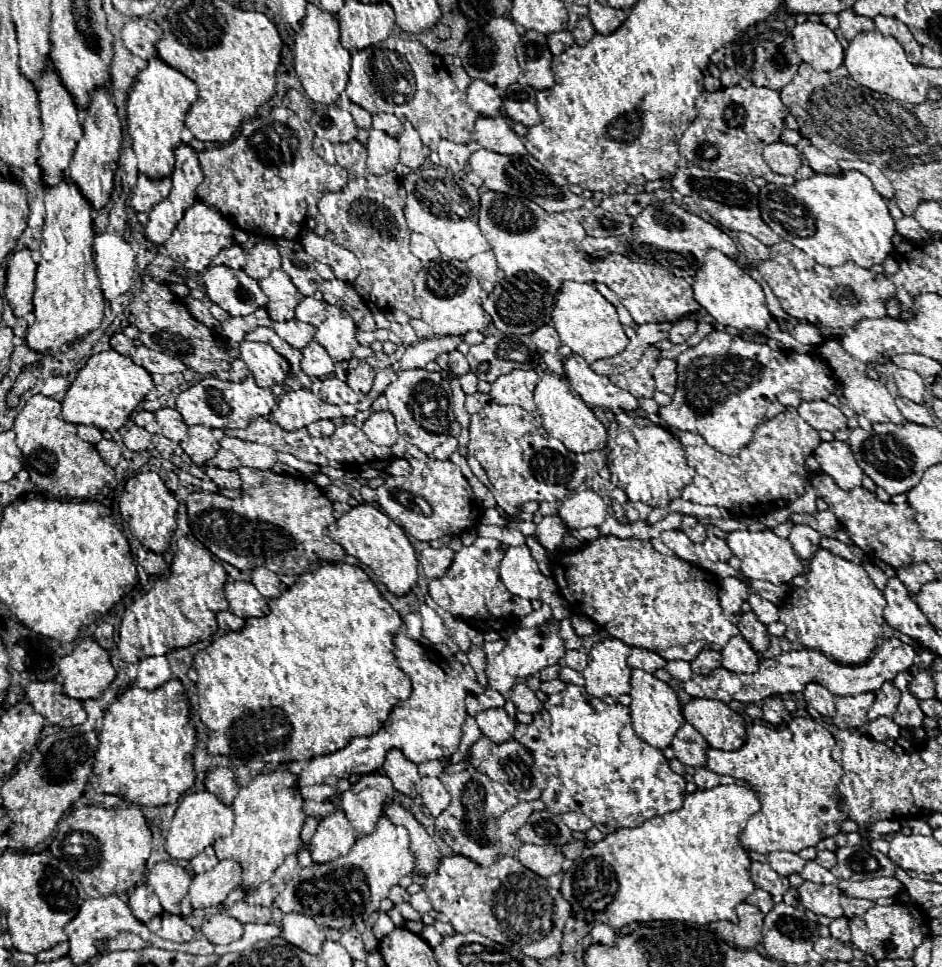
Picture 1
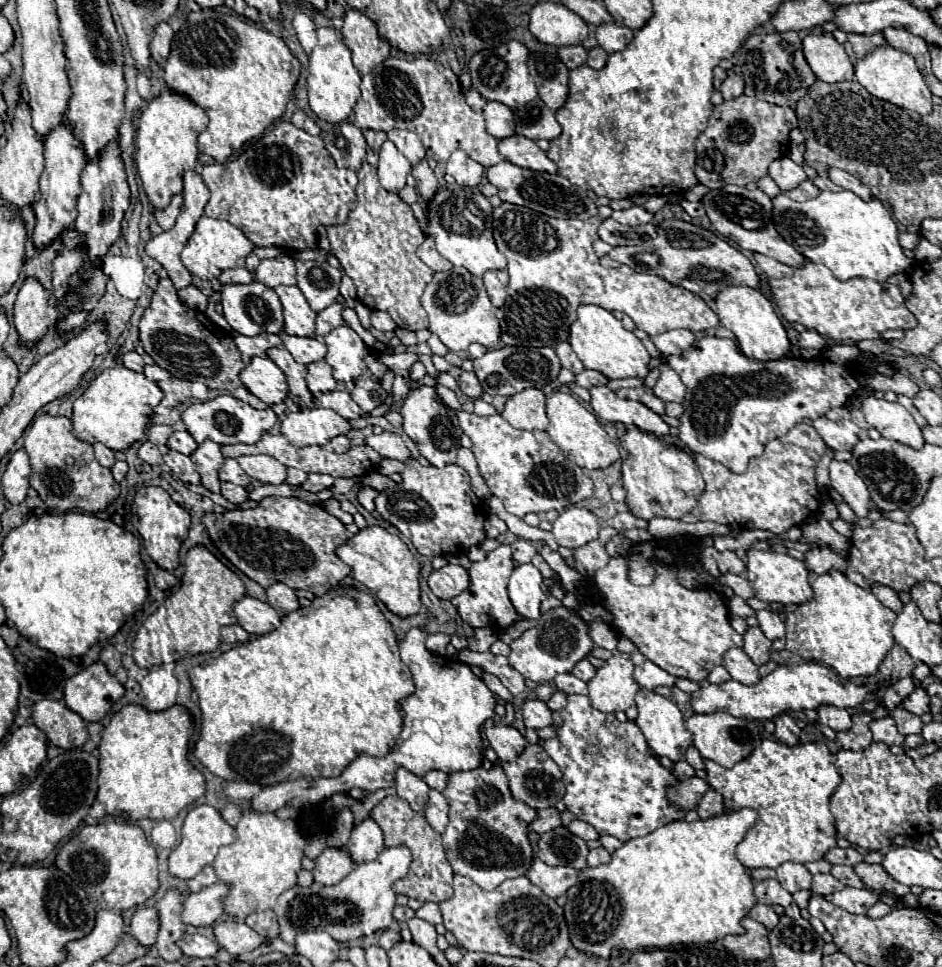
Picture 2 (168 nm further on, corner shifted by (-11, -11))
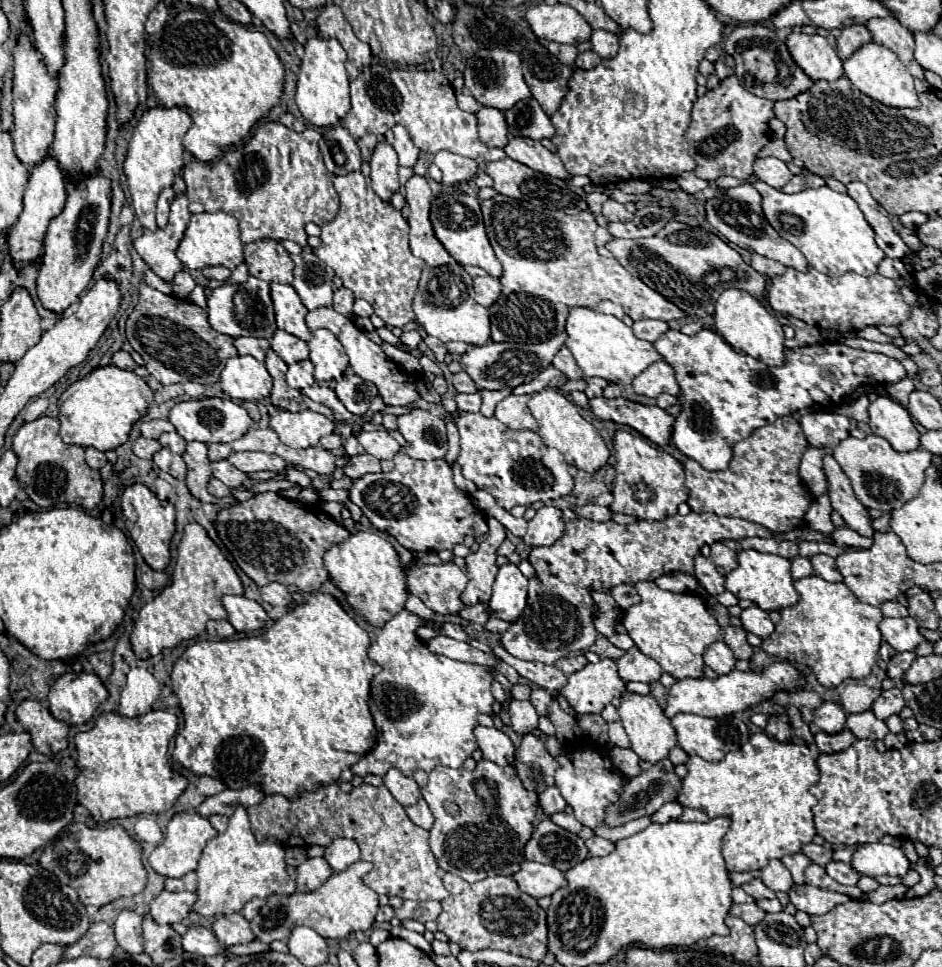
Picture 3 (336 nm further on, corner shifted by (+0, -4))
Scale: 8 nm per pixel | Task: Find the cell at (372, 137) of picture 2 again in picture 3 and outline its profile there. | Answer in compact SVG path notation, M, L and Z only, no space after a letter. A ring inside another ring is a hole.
M368 134L368 136L364 136L364 138L358 140L358 146L360 146L360 150L362 150L362 160L366 160L366 162L370 160L376 142L378 142L378 138L376 138L374 134Z

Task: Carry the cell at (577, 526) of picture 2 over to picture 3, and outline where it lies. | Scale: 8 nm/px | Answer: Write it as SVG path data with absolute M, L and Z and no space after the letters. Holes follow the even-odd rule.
M544 506L528 522L528 532L524 534L522 540L528 546L552 546L564 534L566 522L562 518L562 510L556 506Z

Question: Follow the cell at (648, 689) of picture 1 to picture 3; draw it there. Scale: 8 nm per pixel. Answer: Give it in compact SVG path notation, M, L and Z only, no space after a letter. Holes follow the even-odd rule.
M624 692L620 700L622 700L622 704L618 708L618 714L620 714L620 722L622 722L622 726L630 738L632 750L642 760L648 760L652 764L666 758L678 740L676 740L676 730L674 730L670 718L664 714L664 710L656 702L656 698L650 694L642 696L642 694L634 694L634 692Z

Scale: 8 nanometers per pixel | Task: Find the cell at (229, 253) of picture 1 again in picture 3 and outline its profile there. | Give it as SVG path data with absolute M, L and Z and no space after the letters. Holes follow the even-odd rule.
M208 266L202 272L204 272L204 276L208 280L214 278L214 280L220 280L220 282L226 282L230 278L230 274L232 274L232 270L228 270L226 266Z

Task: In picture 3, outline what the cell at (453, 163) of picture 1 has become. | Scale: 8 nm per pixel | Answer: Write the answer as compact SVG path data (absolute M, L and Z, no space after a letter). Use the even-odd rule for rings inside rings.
M438 152L434 156L434 164L442 170L444 178L442 184L446 186L456 186L462 182L470 182L476 176L476 162L472 158L454 154L454 152Z

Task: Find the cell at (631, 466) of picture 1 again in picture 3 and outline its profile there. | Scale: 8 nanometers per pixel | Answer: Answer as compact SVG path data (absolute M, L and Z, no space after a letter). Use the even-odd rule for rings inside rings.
M616 430L614 458L616 458L614 462L616 478L612 488L614 502L610 506L614 512L632 514L642 520L664 520L668 516L674 516L678 504L688 500L682 464L666 450L652 444L648 438L628 430Z

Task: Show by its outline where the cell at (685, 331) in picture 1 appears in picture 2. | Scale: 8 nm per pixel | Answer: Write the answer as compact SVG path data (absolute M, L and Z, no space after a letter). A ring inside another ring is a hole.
M673 329L673 331L651 337L651 341L661 351L661 355L667 357L667 355L677 355L689 349L695 343L695 335L687 329Z

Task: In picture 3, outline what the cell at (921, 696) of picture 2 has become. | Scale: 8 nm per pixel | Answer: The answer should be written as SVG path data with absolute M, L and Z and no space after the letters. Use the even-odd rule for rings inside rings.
M890 688L890 690L882 690L880 698L874 702L872 712L876 714L876 718L886 720L892 714L900 714L900 710L906 706L902 690L900 688Z

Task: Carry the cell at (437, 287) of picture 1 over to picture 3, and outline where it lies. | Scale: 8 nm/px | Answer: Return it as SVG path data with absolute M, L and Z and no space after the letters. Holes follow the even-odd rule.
M450 260L448 264L438 268L426 266L422 270L422 278L414 296L414 314L418 324L430 336L436 336L444 344L452 340L462 340L466 344L482 346L490 340L489 310L474 300L472 278L456 260Z

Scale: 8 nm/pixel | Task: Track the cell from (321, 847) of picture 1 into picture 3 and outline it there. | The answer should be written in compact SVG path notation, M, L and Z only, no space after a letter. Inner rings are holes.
M308 858L298 866L296 876L296 890L308 892L320 888L328 878L332 876L332 868L326 862L326 858Z

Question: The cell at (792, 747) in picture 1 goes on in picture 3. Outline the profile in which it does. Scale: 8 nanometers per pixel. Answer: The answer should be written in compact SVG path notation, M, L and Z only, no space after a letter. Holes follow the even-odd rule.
M766 733L752 734L736 752L728 752L720 762L706 762L690 756L688 776L682 780L678 802L704 810L710 818L728 816L732 820L722 842L722 856L728 870L760 870L772 858L796 854L816 836L812 808L818 800L808 792L820 778L816 760L808 746L778 742Z

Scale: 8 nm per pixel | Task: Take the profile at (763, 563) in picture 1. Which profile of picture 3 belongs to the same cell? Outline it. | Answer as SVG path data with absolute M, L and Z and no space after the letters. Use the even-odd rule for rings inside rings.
M742 550L738 552L738 566L726 576L726 590L730 590L736 598L746 598L756 602L762 610L782 610L792 606L800 600L798 592L794 590L790 574L790 560L776 556L776 554L762 554L756 550Z

